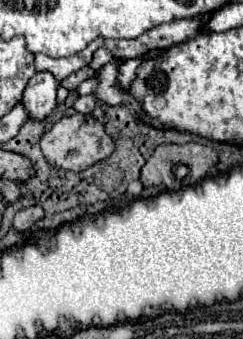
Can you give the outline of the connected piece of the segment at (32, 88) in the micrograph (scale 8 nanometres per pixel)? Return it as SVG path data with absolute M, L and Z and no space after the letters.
M40 71L28 81L22 103L32 119L46 119L52 113L56 107L58 87L60 85L50 71Z

